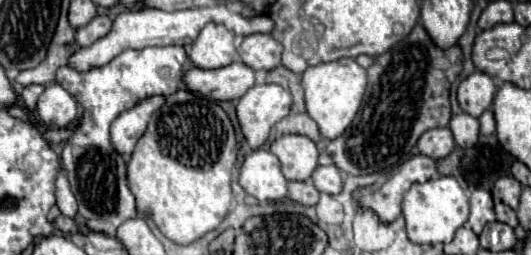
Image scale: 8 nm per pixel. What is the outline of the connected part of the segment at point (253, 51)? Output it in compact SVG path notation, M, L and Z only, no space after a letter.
M250 34L242 40L238 54L252 70L272 70L280 64L282 46L270 34Z

